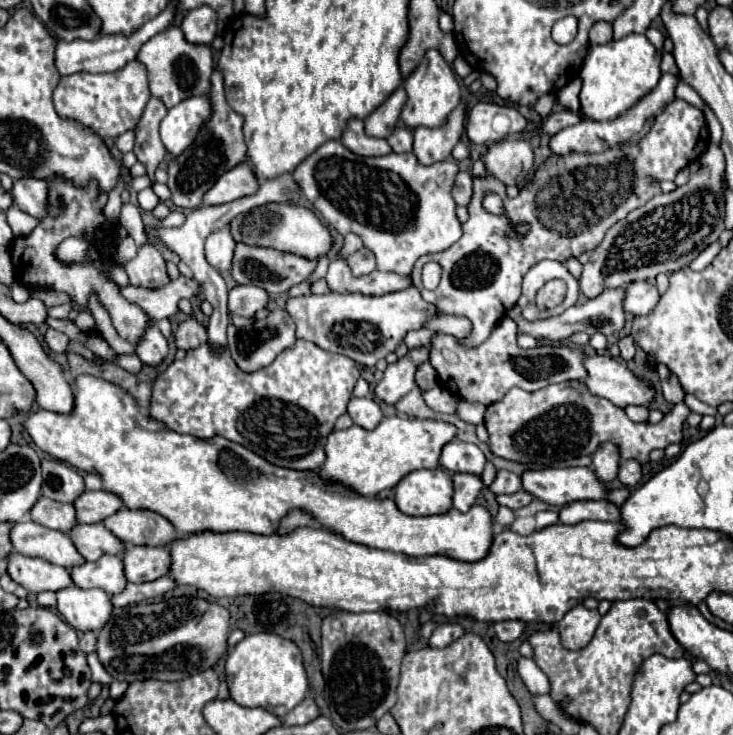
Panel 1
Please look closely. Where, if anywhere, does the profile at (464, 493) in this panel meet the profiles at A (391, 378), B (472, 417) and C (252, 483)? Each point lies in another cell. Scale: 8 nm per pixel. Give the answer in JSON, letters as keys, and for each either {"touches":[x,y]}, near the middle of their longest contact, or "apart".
{"A":"apart","B":"apart","C":{"touches":[465,511]}}

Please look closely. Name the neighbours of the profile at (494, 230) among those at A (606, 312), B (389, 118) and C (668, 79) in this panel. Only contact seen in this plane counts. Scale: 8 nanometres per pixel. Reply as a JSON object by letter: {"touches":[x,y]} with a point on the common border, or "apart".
{"A":{"touches":[509,309]},"B":"apart","C":{"touches":[617,146]}}

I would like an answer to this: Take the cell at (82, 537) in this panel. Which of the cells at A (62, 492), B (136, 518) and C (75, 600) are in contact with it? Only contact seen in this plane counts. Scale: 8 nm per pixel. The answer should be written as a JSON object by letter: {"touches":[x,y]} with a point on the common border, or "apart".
{"A":"apart","B":{"touches":[111,533]},"C":"apart"}

